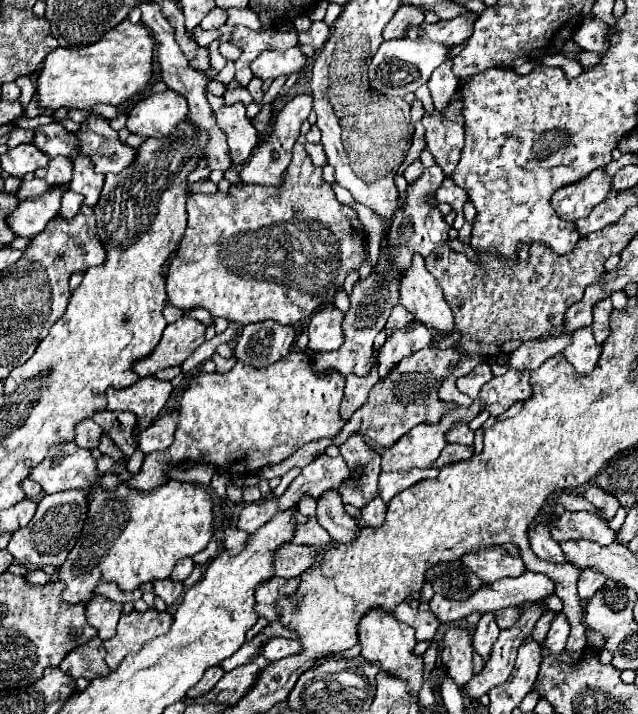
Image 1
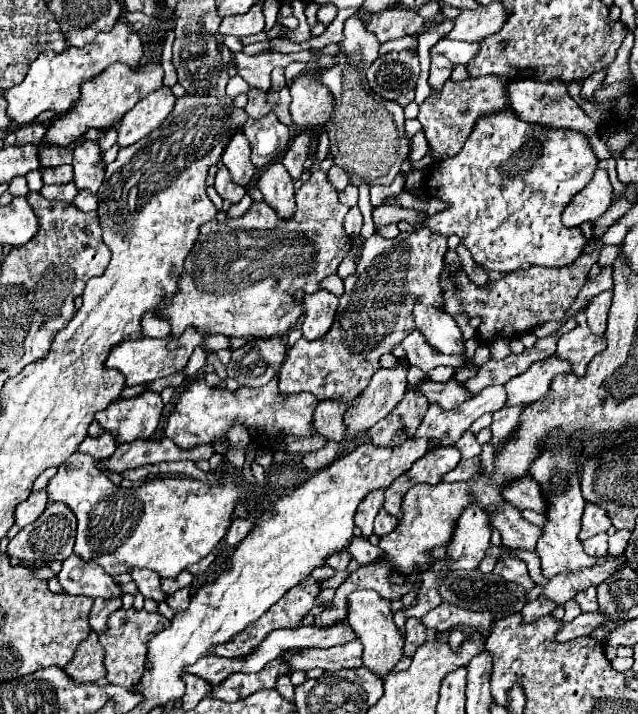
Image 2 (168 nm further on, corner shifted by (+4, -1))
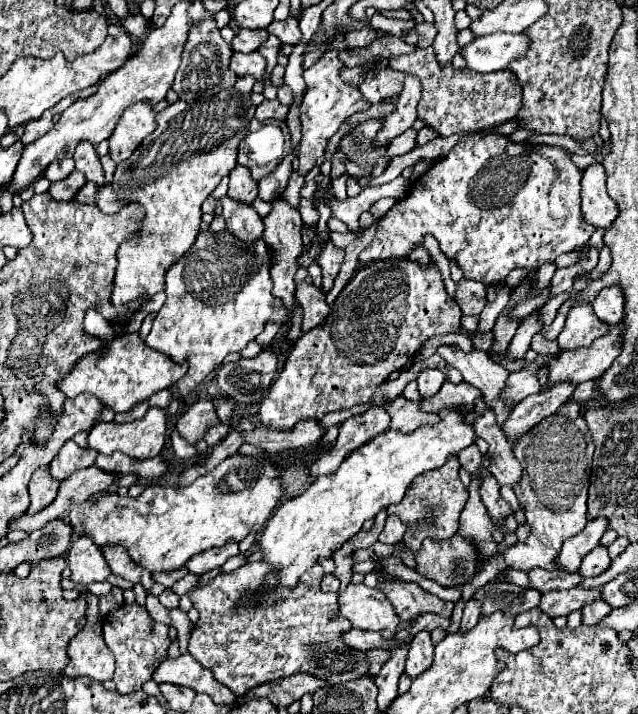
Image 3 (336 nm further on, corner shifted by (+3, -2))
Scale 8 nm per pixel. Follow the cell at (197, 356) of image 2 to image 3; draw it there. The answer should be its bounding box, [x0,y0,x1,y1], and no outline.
[147,391,171,409]

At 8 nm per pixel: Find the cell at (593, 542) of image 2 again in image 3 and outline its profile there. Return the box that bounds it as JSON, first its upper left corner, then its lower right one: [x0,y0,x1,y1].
[581,545,609,577]

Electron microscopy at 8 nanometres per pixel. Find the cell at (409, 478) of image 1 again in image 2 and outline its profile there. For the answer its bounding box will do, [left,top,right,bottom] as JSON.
[442,456,482,482]

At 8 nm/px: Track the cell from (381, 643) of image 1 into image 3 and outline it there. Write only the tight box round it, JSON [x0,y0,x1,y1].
[337,583,399,635]

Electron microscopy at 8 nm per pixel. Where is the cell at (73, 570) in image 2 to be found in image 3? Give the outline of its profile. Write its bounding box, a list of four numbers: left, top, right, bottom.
[69,537,109,585]

